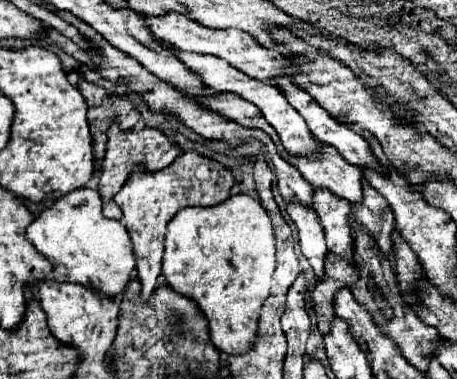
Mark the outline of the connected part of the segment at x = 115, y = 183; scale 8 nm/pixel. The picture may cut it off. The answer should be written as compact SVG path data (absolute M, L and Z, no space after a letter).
M113 124L107 130L107 152L105 152L105 160L103 160L103 168L101 168L101 180L99 180L99 194L103 200L103 214L107 218L115 218L121 220L121 212L119 206L115 206L113 196L121 190L121 186L125 184L133 164L145 164L147 170L161 170L165 166L169 166L179 154L181 148L179 144L173 144L163 132L159 132L157 128L143 128L143 130L127 130L123 132L119 128L119 124Z

